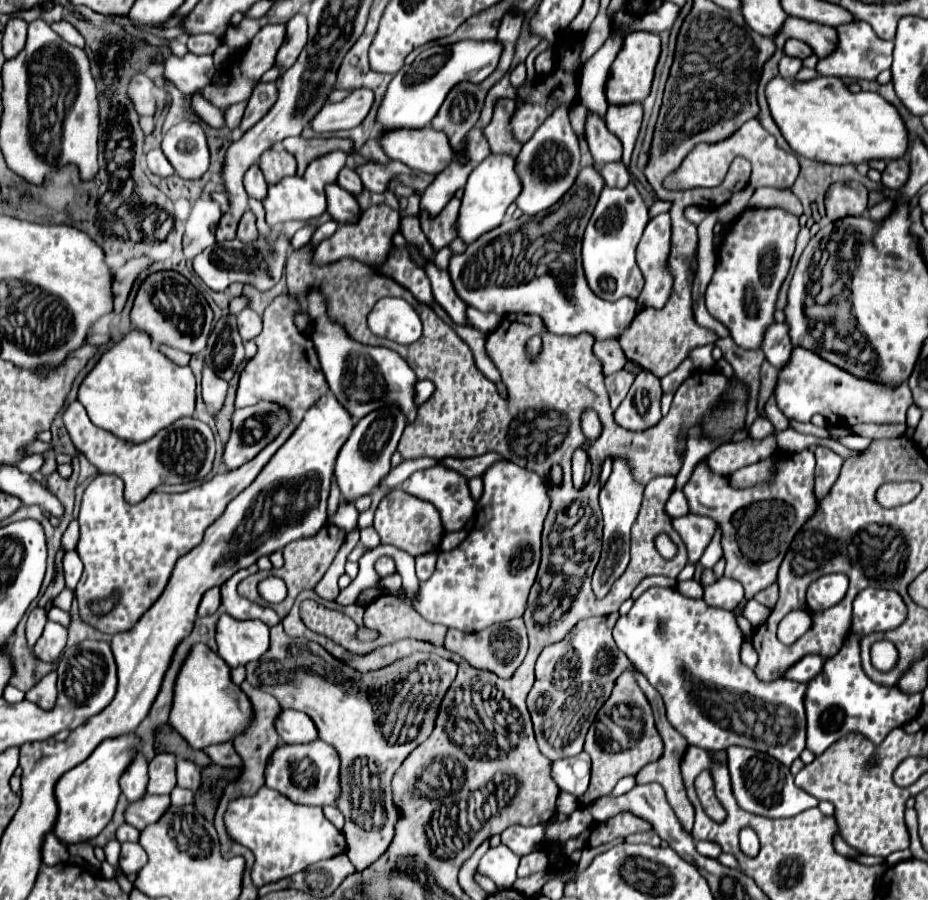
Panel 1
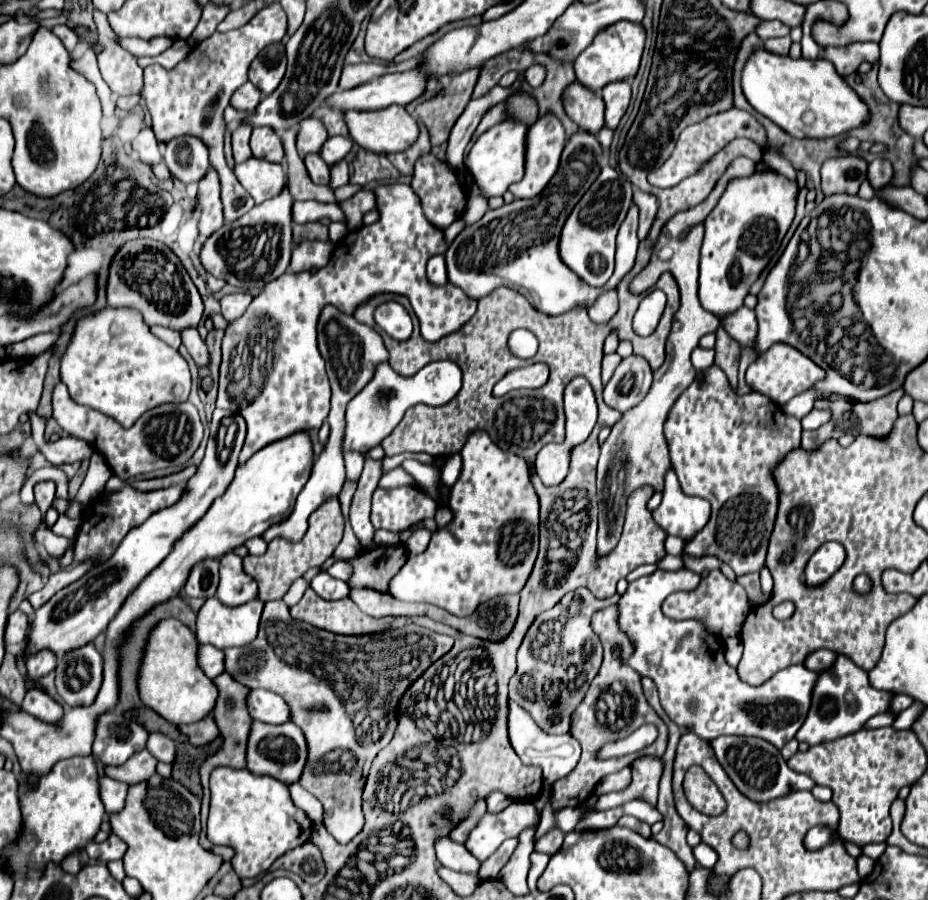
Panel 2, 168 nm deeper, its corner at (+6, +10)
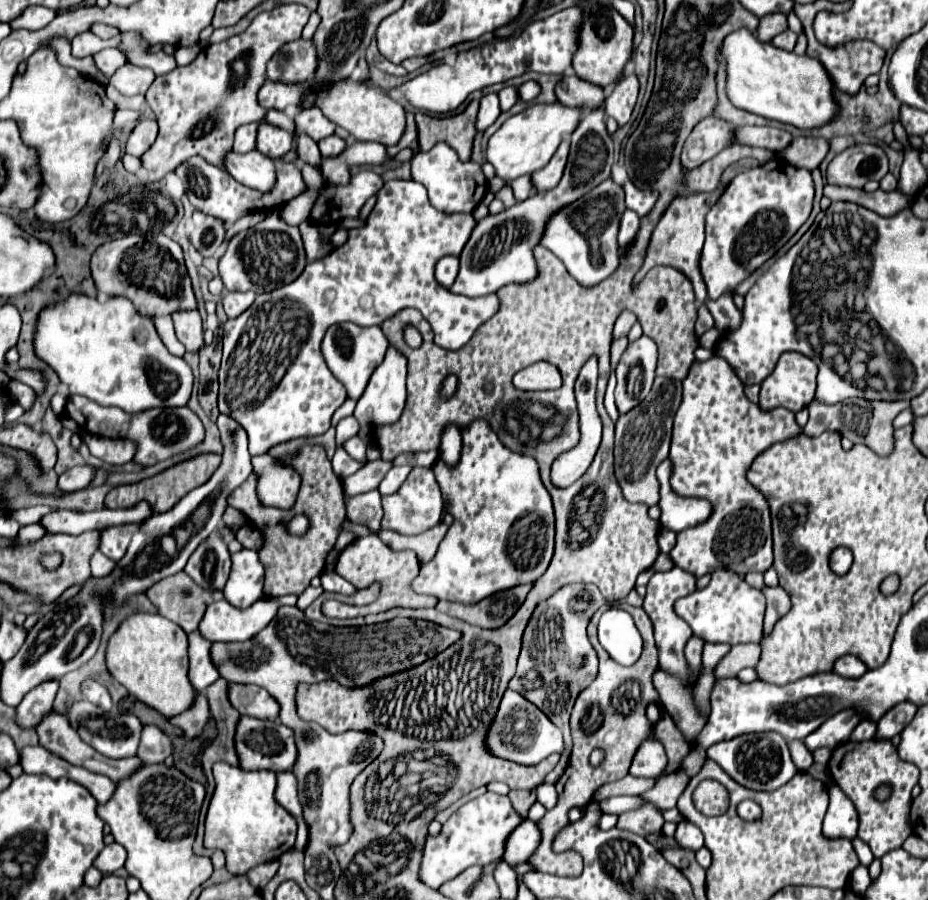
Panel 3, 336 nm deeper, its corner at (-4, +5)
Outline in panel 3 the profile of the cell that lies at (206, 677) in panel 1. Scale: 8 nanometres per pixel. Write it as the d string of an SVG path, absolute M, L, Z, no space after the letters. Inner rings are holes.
M134 612L110 636L106 646L106 668L140 702L166 718L190 708L196 690L188 680L188 638L174 622L158 614Z

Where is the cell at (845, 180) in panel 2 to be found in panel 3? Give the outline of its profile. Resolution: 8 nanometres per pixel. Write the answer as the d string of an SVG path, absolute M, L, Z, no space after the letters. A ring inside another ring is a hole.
M854 144L840 152L828 166L830 184L862 188L868 180L882 180L888 174L888 158L876 144Z

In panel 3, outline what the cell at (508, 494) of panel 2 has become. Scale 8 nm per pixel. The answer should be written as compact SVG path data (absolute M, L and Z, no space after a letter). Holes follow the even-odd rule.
M478 420L462 428L462 452L458 464L448 466L444 460L436 460L432 468L442 490L446 512L454 516L454 522L440 542L434 560L424 564L418 578L413 580L414 592L434 594L440 600L476 604L494 592L536 582L546 572L554 554L552 498L540 480L538 462L526 454L518 454L506 448L490 424L486 420Z

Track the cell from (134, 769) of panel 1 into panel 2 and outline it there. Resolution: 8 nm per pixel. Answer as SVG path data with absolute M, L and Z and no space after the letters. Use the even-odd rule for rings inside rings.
M106 713L98 721L92 753L104 765L124 765L128 757L146 747L146 741L148 731L144 727L118 713Z

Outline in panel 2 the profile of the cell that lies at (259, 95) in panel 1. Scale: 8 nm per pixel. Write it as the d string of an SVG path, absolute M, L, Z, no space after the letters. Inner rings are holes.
M282 43L268 45L250 65L250 83L256 85L264 95L272 93L286 71L286 55Z

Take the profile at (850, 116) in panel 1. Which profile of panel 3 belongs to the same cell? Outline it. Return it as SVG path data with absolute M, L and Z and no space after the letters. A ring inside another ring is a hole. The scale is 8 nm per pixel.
M746 28L734 30L724 38L718 48L718 60L726 64L726 96L740 110L796 128L822 126L838 112L832 98L832 80L818 60L760 42Z

